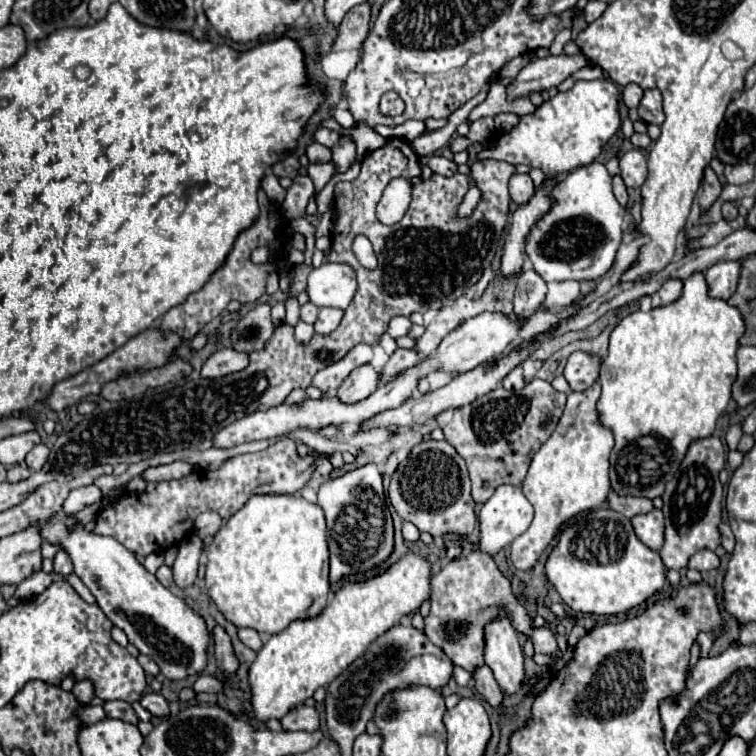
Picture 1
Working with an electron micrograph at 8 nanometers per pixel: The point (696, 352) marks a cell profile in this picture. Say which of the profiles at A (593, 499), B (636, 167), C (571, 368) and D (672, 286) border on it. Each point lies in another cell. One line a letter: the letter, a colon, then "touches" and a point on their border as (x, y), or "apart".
A: touches (608, 430)
B: apart
C: touches (599, 370)
D: touches (675, 300)

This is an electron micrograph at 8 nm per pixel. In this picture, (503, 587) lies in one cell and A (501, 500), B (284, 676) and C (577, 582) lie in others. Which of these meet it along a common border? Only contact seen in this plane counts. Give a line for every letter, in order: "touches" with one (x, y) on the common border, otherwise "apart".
A: touches (485, 552)
B: touches (430, 586)
C: apart

